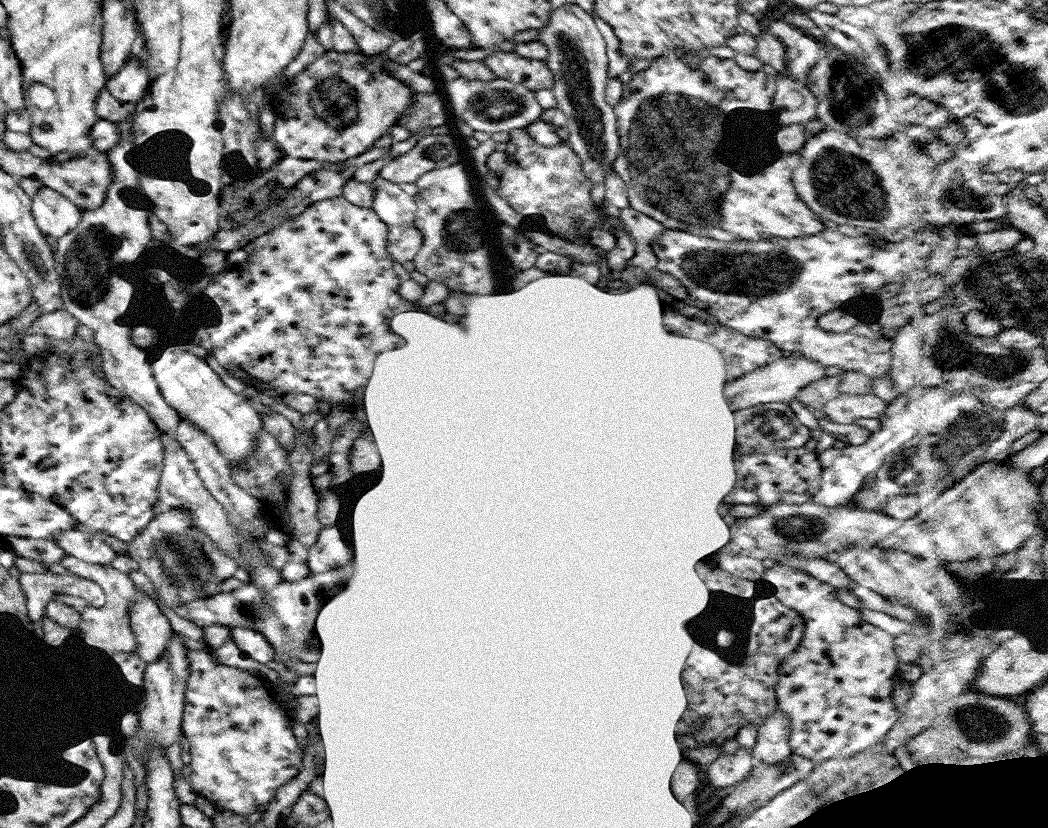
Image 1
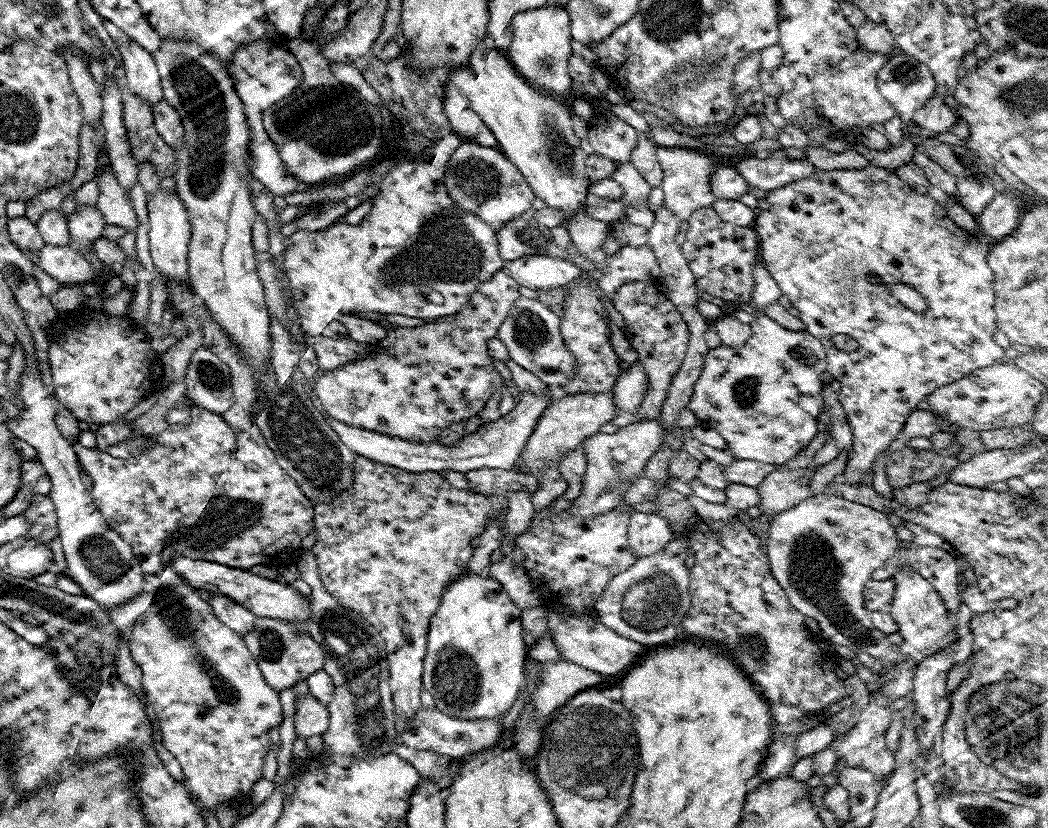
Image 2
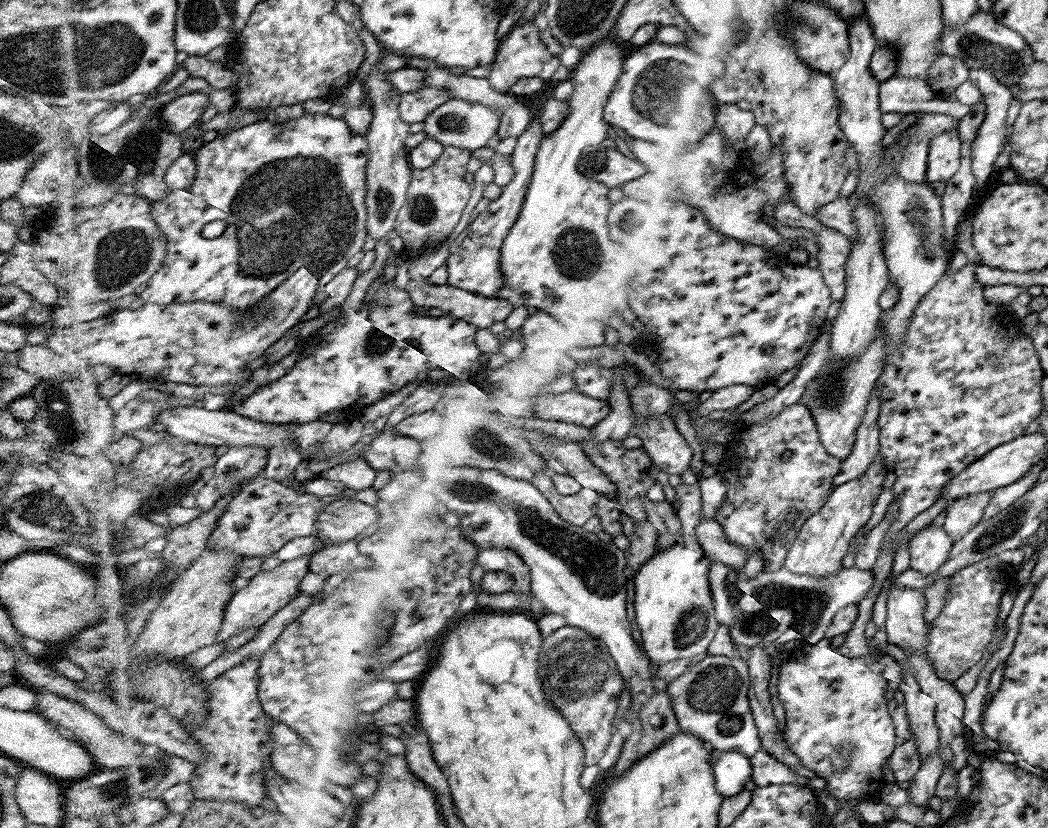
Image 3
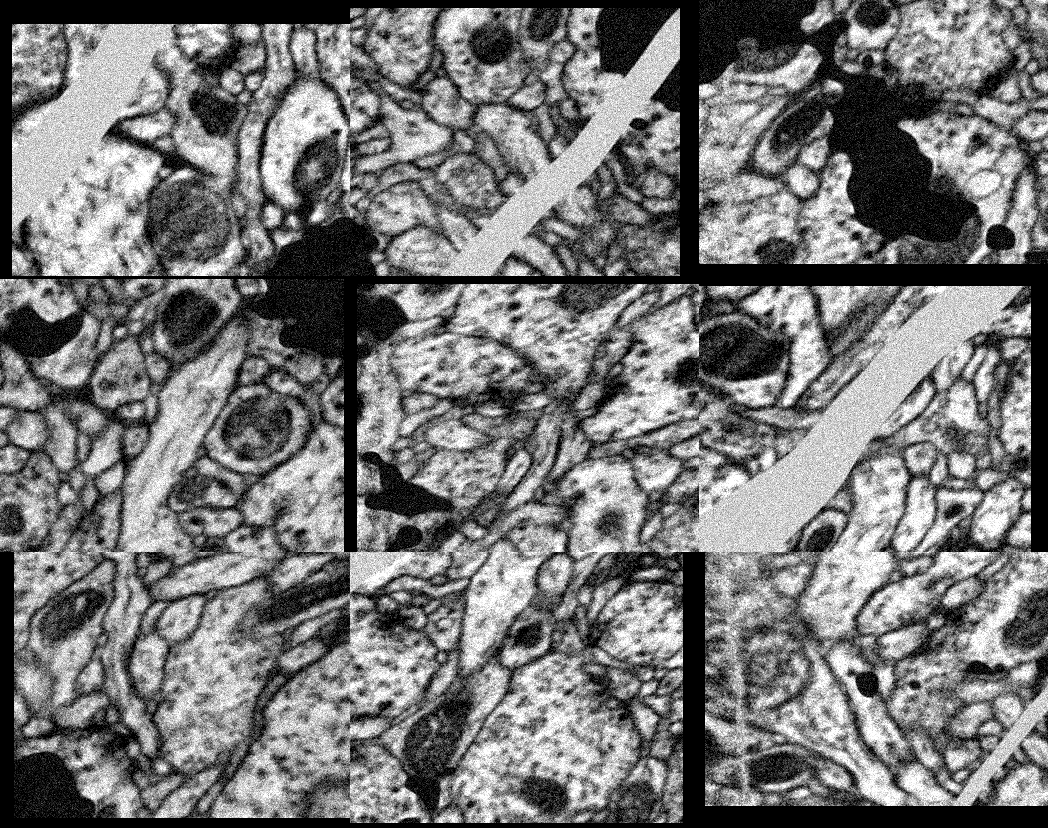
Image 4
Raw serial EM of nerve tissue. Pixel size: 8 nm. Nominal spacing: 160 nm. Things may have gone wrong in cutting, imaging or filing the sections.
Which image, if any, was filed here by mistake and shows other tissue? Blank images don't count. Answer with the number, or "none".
none

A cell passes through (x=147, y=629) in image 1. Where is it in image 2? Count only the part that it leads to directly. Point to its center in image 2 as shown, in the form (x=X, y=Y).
(x=231, y=613)

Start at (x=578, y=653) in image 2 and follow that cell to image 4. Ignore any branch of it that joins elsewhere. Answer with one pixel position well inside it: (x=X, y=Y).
(x=146, y=129)

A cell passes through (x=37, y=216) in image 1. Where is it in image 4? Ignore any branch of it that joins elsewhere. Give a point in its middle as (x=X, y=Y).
(x=920, y=510)

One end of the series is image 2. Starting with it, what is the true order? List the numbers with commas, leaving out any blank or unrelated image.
2, 4, 3, 1

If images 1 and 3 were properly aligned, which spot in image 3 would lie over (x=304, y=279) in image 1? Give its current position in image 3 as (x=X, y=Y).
(x=719, y=282)

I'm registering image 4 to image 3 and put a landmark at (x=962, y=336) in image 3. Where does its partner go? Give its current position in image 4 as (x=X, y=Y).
(x=566, y=710)

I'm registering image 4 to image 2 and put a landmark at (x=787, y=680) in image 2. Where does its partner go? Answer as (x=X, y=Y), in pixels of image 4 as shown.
(x=1009, y=631)

